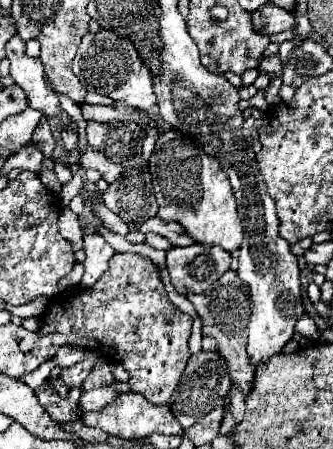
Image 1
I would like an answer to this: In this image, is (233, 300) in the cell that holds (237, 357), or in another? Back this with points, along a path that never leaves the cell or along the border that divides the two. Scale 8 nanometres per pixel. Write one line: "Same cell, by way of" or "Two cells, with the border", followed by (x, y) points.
Same cell, by way of (237, 329)

